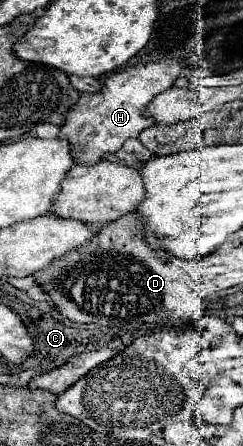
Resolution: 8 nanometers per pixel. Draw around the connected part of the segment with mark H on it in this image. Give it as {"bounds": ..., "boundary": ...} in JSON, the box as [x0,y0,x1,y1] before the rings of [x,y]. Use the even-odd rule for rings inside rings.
{"bounds":[59,58,187,164],"boundary":[[[175,58],[127,66],[111,74],[103,82],[101,92],[83,94],[79,98],[79,104],[75,104],[71,112],[67,112],[67,120],[61,126],[59,134],[59,138],[67,138],[71,142],[75,162],[95,164],[103,158],[103,152],[117,152],[127,138],[137,138],[141,130],[153,126],[155,120],[145,116],[145,108],[157,94],[173,88],[175,80],[185,68],[187,62]]]}

